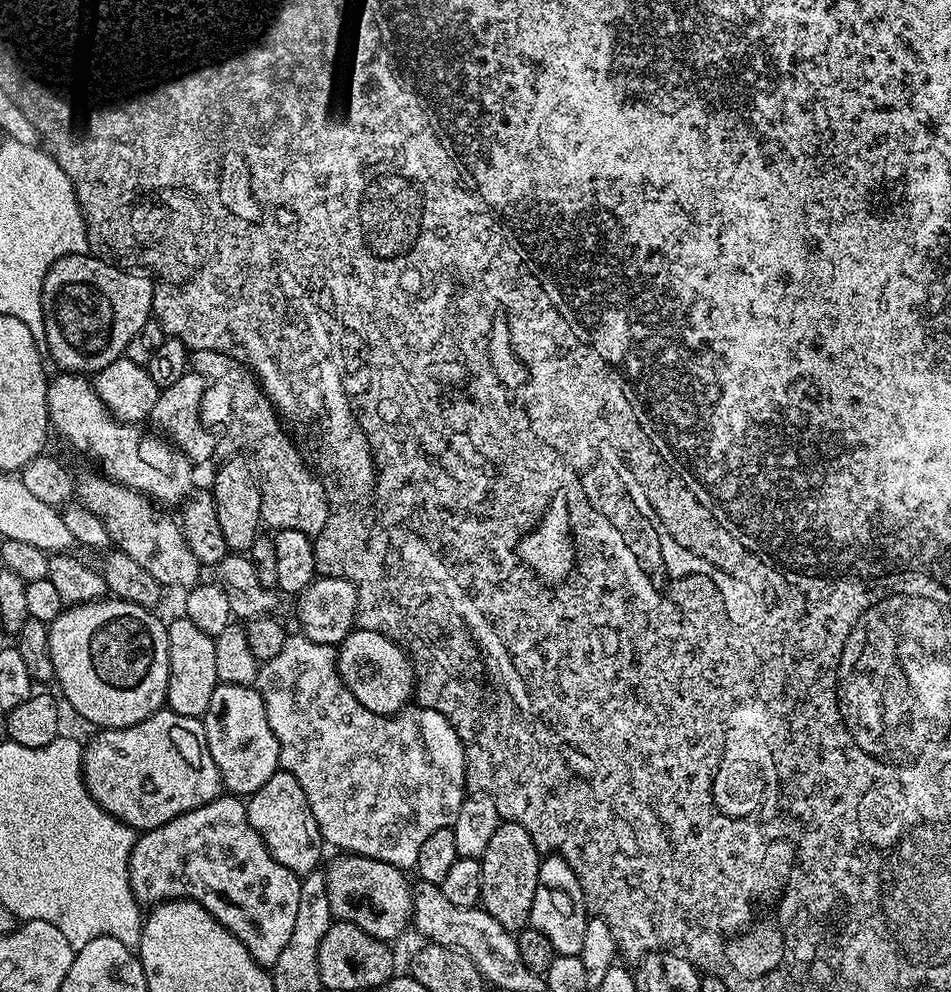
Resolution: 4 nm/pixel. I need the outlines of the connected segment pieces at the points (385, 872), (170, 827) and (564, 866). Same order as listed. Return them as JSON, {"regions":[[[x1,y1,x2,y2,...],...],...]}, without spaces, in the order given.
{"regions":[[[355,854,337,855,337,860,326,868,326,890,330,910,336,920,345,920,360,930,366,930,376,940,393,942,412,922,413,885,408,885,405,869,395,868,390,862]],[[222,794,206,806,198,806,198,810,178,814,178,818,162,826,140,832,130,854,130,886,141,905,155,906,165,900,179,899,198,901,216,921,228,928,230,934,234,934,234,938,238,938,238,942,242,942,242,946,246,946,261,966,276,964,278,954,286,950,286,942,290,942,290,934,294,934,300,882,301,877,286,870,286,866,270,854,258,830,250,826,245,801,232,794]],[[555,854,545,855,538,870,538,890,534,890,531,927,542,930,542,934,550,938,550,946,554,946,558,956,579,956,589,917,582,886,574,870,570,870,570,866,562,857]]]}

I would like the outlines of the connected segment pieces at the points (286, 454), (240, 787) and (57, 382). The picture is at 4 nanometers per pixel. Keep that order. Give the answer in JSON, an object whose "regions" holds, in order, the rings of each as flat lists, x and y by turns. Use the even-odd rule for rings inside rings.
{"regions":[[[191,350,190,358,191,371,202,374,211,389,213,386,228,403,225,442,232,448,249,448,250,451,256,452,257,458,260,459,258,472,262,498,261,521,267,527,269,524,272,530,298,530,315,538,322,526,326,526,328,517,328,499,324,493,324,483,306,459,301,445,292,441,293,433,280,419,280,413,265,394,255,372,243,360,235,360,218,350]],[[217,683,202,719,210,758,214,758,220,783,229,793,247,798,270,782,280,768,280,747,278,738,274,738,274,730,270,730,266,706,255,687]],[[61,371,60,376,52,376,48,381,48,422,53,433,56,432,76,452,96,460,95,467,109,480,116,480,127,488,142,492,151,498,157,505,183,505,192,495,192,471,194,465,179,448,173,446,163,435,155,431,143,432,140,424,125,424,112,415,112,411,104,405,102,398,98,398,96,385,87,375]]]}

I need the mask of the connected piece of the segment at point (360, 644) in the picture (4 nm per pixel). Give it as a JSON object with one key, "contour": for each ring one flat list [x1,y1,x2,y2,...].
{"contour":[[357,627,337,647,337,664,343,684,362,706,379,716,403,711,415,693,415,672,411,657,400,645,377,631]]}

